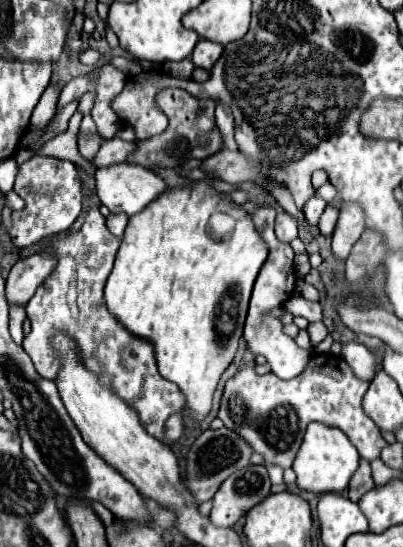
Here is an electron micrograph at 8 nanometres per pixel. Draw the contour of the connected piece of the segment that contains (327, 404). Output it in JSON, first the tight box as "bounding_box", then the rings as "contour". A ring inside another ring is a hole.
{"bounding_box":[217,352,387,468],"contour":[[[315,352],[307,362],[305,370],[291,380],[281,380],[271,372],[257,374],[255,362],[247,362],[243,368],[237,370],[237,374],[227,380],[217,416],[227,428],[233,428],[237,434],[245,436],[253,450],[263,454],[265,464],[289,468],[295,460],[307,424],[315,420],[345,432],[351,444],[357,448],[359,456],[371,462],[379,458],[381,448],[387,442],[383,440],[373,420],[369,420],[369,416],[365,416],[361,408],[367,386],[367,382],[355,378],[355,374],[341,356],[333,356],[331,352]]]}

